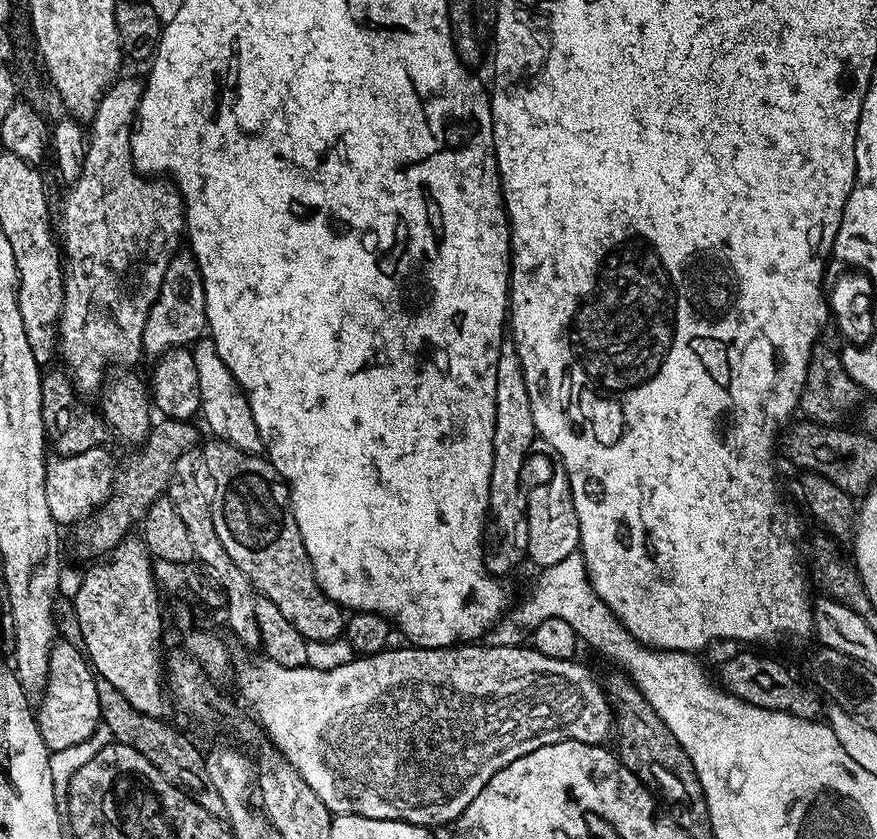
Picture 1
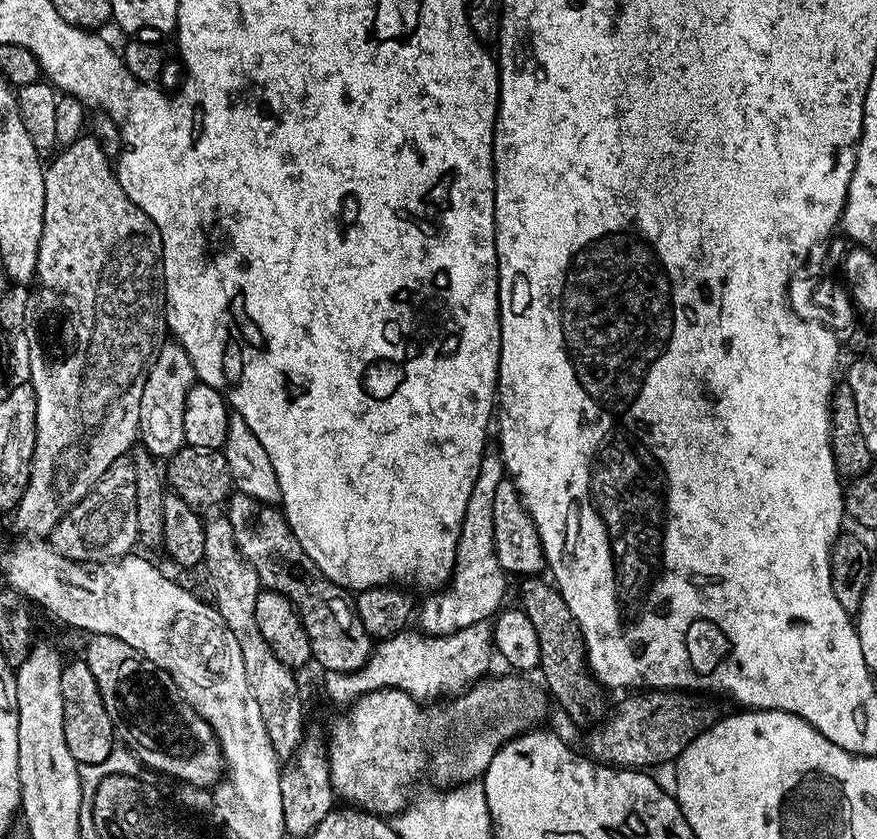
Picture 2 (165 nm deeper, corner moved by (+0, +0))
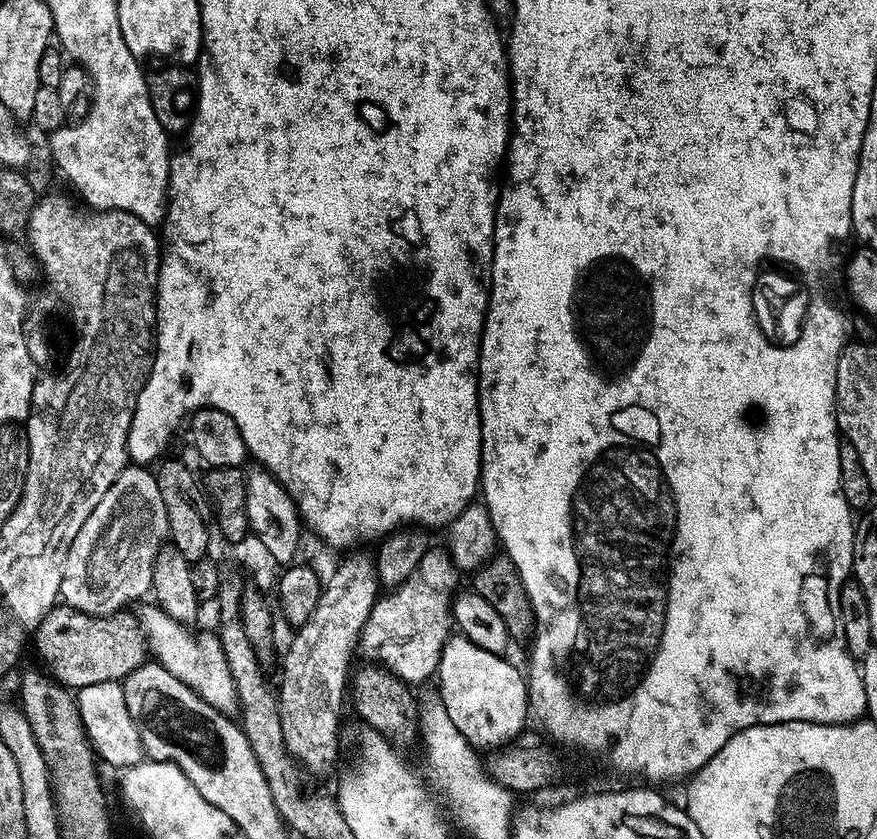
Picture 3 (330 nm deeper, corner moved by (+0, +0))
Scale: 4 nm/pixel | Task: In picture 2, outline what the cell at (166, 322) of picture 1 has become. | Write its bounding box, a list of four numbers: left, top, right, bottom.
[138,342,197,458]

